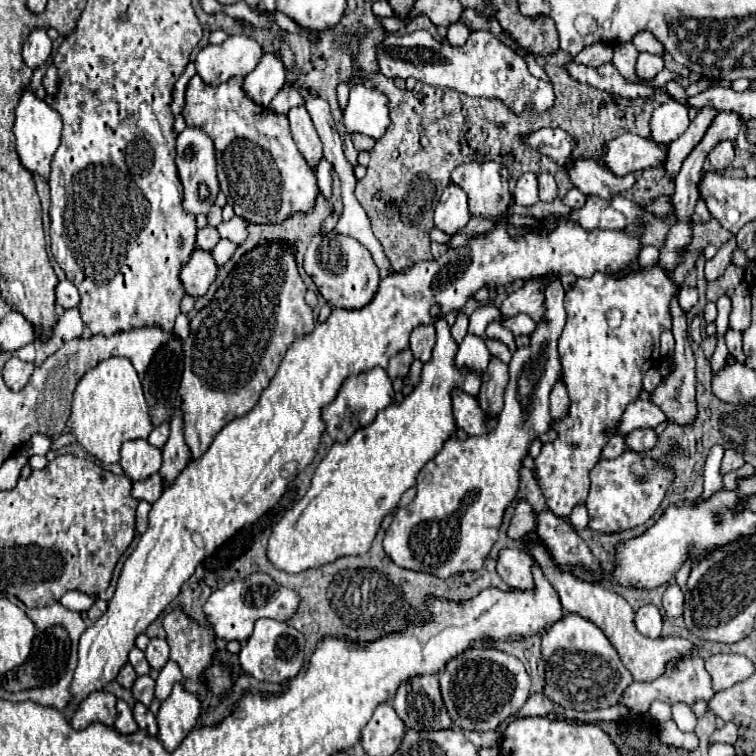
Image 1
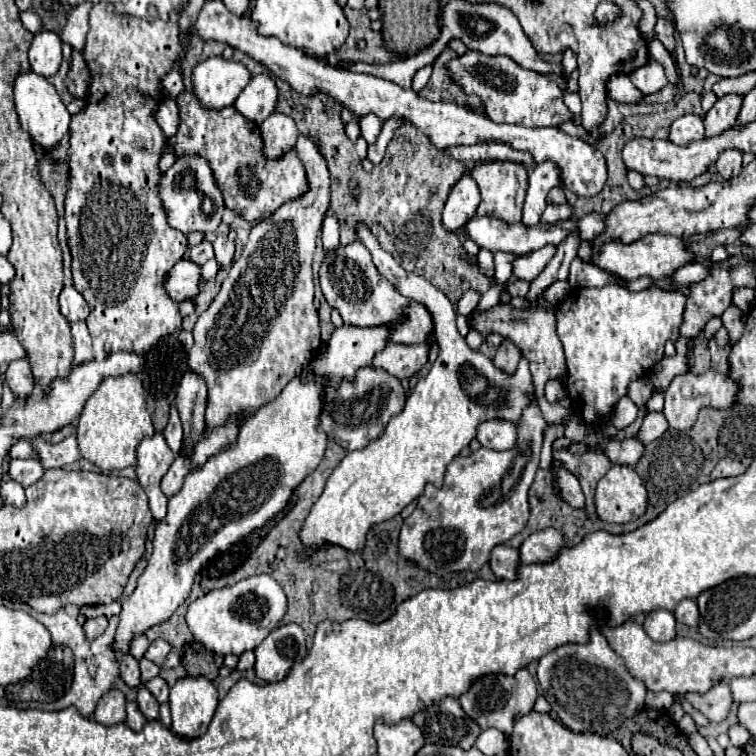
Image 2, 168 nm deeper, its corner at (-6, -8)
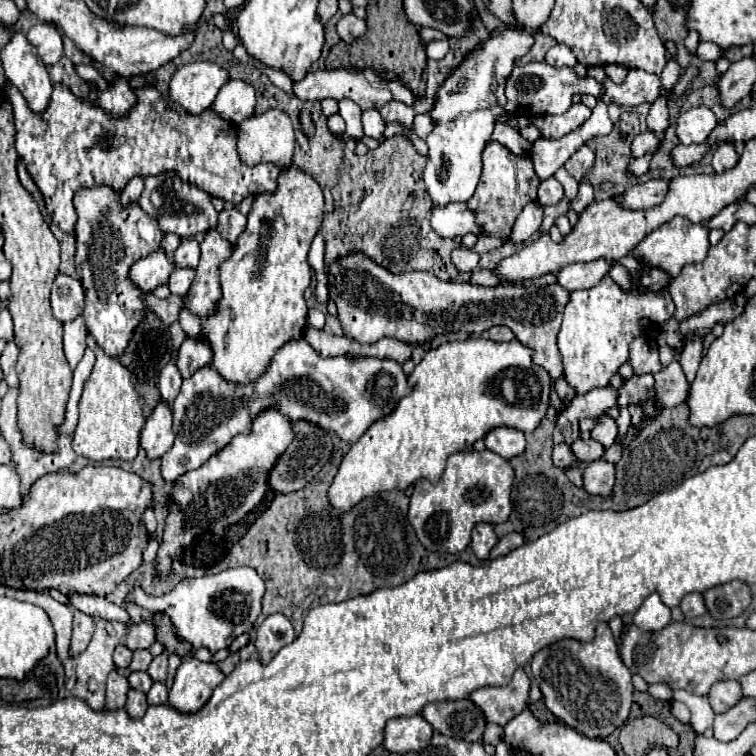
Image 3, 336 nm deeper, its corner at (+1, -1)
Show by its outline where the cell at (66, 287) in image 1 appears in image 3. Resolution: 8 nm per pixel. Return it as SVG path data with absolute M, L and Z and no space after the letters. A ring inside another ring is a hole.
M59 274L53 282L53 290L51 290L51 308L53 308L53 316L59 322L69 322L75 320L77 316L81 316L85 306L85 292L83 286L77 278Z

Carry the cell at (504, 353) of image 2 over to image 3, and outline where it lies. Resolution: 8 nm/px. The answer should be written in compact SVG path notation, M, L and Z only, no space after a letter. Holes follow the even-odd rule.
M491 326L489 328L489 336L495 342L507 342L507 340L513 340L515 338L513 332L507 326Z

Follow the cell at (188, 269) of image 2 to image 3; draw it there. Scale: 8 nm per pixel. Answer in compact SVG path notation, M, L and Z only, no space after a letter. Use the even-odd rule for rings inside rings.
M155 250L145 258L139 258L131 270L129 280L143 292L153 292L157 286L167 284L169 274L173 272L171 258L163 250Z

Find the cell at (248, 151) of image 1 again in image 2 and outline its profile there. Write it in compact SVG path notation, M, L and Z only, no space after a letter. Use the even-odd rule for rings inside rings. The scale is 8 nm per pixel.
M194 91L180 93L176 101L180 107L180 127L170 143L176 147L178 155L198 153L208 159L228 209L246 221L258 221L270 217L278 207L302 197L308 191L306 171L296 149L290 149L278 159L268 159L264 155L260 127L238 113L232 105L224 109L206 109Z

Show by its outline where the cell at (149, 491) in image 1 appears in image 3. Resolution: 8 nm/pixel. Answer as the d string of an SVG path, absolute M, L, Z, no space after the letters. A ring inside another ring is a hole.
M305 338L291 340L283 348L275 352L271 358L269 368L253 382L249 384L235 384L231 380L225 380L211 364L199 368L193 376L185 378L181 384L179 396L173 400L173 416L175 416L175 442L173 446L163 454L161 458L161 472L165 482L175 482L179 476L183 476L189 470L199 468L205 464L215 452L219 452L223 446L231 442L237 434L249 434L253 420L263 410L277 410L283 416L291 420L311 420L313 424L319 424L325 430L337 432L347 442L357 442L367 428L377 422L379 418L391 414L399 400L409 392L407 376L399 362L389 358L371 358L371 356L359 356L355 360L347 360L345 356L337 358L321 358Z

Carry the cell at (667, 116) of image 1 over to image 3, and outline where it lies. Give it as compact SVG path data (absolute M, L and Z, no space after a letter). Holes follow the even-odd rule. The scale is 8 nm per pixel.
M697 106L697 108L681 112L679 122L677 122L677 136L681 144L685 146L703 144L717 126L719 122L713 110L705 106Z

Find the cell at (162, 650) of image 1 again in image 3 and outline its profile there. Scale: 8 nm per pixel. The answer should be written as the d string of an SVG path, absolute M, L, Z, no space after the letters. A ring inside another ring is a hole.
M139 622L133 624L127 632L127 640L125 646L129 650L137 650L137 648L149 648L155 642L155 630L149 622Z

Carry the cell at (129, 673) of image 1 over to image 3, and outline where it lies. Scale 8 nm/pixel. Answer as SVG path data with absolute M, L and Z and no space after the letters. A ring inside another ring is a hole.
M117 646L115 652L113 652L113 662L117 668L127 668L129 662L131 662L131 650L127 646Z

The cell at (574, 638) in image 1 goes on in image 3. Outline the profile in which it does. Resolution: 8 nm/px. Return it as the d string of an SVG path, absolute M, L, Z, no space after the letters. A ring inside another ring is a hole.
M609 624L597 626L593 642L559 640L531 660L533 678L543 692L545 706L567 726L587 738L607 738L623 726L633 704L631 672L623 664Z

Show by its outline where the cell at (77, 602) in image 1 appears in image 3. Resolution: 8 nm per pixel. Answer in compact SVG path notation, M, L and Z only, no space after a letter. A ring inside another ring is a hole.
M229 568L213 576L185 578L163 596L147 596L136 587L127 596L127 601L139 604L149 612L169 614L175 632L193 648L205 646L209 652L217 652L227 648L239 634L253 628L257 616L261 614L263 592L265 584L253 568Z

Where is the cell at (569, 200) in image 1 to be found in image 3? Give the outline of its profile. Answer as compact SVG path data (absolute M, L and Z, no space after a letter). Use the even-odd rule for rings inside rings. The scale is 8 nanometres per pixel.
M537 202L527 204L513 224L513 230L509 234L509 242L511 244L523 244L525 240L529 240L533 236L533 232L539 230L541 220L543 220L543 206Z

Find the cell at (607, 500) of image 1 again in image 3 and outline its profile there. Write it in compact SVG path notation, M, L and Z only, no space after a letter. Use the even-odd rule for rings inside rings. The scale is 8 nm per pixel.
M595 460L595 462L579 462L577 468L583 474L583 488L589 494L609 496L611 484L615 482L615 466L607 460Z

